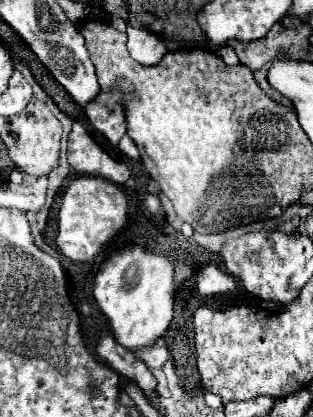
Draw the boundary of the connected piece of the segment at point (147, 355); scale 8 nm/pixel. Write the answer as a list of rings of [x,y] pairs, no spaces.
[[[148,346],[148,348],[140,350],[138,356],[140,356],[140,360],[144,360],[144,364],[148,368],[154,370],[154,368],[162,368],[164,366],[164,362],[168,358],[168,350],[160,348],[160,346]]]

